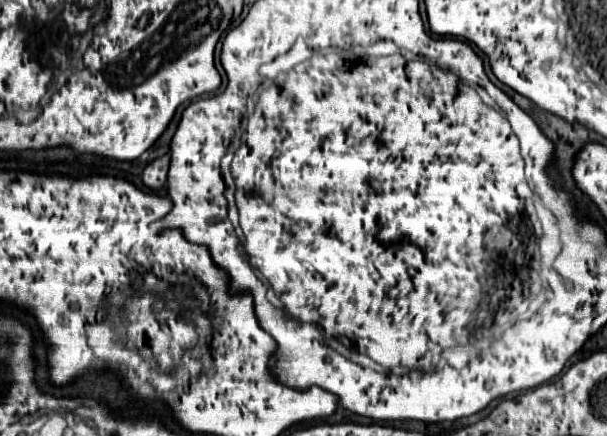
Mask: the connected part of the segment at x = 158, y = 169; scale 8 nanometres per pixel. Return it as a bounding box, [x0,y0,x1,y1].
[142,155,170,191]

